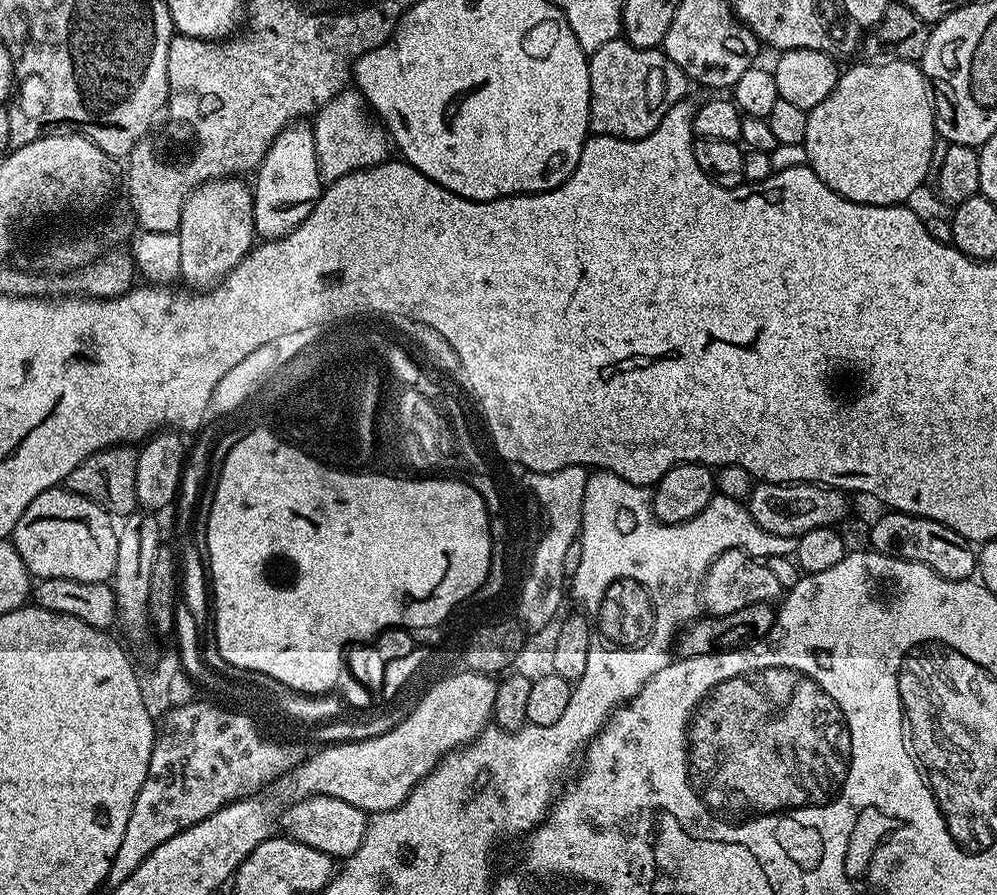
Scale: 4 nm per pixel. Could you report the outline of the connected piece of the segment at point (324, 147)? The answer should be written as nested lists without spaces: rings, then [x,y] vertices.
[[[355,87],[343,88],[326,106],[316,111],[311,121],[314,146],[318,154],[321,181],[331,182],[363,168],[382,164],[390,156],[390,140],[383,127],[368,124],[369,109]]]

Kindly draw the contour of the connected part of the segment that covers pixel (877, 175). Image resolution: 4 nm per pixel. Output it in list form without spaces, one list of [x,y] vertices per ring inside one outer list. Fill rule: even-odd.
[[[888,58],[888,61],[885,64],[856,64],[853,68],[844,68],[841,71],[840,77],[838,78],[838,82],[834,86],[834,90],[829,96],[826,98],[822,98],[822,102],[818,102],[818,106],[814,106],[808,112],[808,121],[806,122],[806,138],[804,139],[804,143],[802,145],[802,151],[808,155],[808,160],[806,159],[807,167],[812,168],[814,170],[814,174],[818,174],[818,178],[822,178],[822,182],[826,182],[826,186],[830,186],[830,190],[834,190],[840,196],[844,196],[850,202],[858,202],[859,204],[873,204],[874,206],[886,206],[887,204],[904,204],[905,202],[911,201],[908,200],[912,195],[916,192],[916,187],[919,186],[920,183],[923,182],[924,179],[929,179],[930,169],[934,164],[934,156],[932,160],[932,151],[936,148],[936,140],[938,141],[938,133],[936,131],[936,117],[938,115],[937,109],[934,107],[934,93],[932,90],[932,85],[929,84],[927,76],[924,74],[924,69],[921,67],[919,63],[910,61],[910,60],[897,60],[895,58]]]

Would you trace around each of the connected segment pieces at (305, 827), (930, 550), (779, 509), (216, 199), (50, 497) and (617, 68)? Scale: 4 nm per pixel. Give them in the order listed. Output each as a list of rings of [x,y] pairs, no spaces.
[[[307,796],[304,800],[291,801],[287,807],[279,817],[279,831],[294,842],[302,842],[302,846],[322,850],[322,854],[332,857],[333,861],[347,860],[362,846],[362,838],[366,838],[369,813],[358,810],[358,806],[350,806],[350,802],[342,802],[342,798]]]
[[[891,510],[883,513],[870,524],[871,551],[881,552],[883,556],[898,556],[902,560],[913,560],[919,564],[925,564],[930,570],[934,570],[942,578],[947,580],[970,580],[978,572],[978,552],[975,547],[962,534],[950,530],[942,522],[927,520],[921,516],[911,516],[905,512],[893,512]]]
[[[757,483],[746,497],[748,515],[762,530],[799,538],[806,530],[839,525],[849,515],[849,497],[838,488],[822,484],[766,484]]]
[[[234,176],[208,180],[185,198],[180,226],[175,233],[178,242],[182,242],[180,280],[188,283],[185,285],[189,289],[215,288],[239,266],[242,258],[257,243],[252,188],[244,182]]]
[[[64,486],[38,494],[18,518],[10,539],[28,571],[40,580],[74,578],[103,584],[111,581],[118,562],[118,528],[113,517]]]
[[[623,38],[606,42],[588,56],[589,129],[597,136],[641,140],[651,134],[675,104],[689,95],[690,81],[660,48],[636,48]]]

